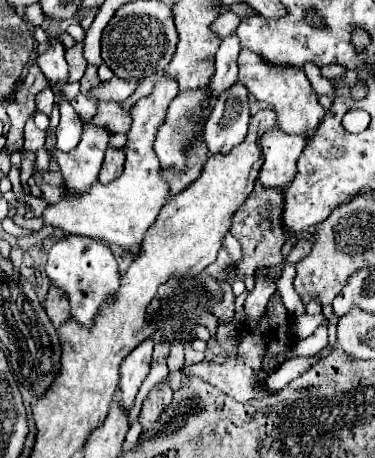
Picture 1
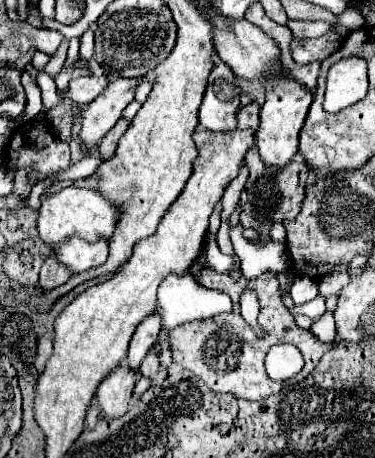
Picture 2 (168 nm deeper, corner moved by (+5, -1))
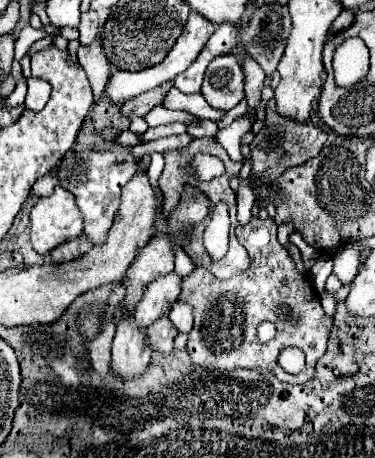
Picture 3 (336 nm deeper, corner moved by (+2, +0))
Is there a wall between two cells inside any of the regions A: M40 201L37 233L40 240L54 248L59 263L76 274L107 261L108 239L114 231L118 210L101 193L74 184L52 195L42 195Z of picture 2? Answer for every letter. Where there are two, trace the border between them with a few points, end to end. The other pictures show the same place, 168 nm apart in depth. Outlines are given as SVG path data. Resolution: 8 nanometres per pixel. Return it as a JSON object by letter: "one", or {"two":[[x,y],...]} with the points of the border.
{"A":{"two":[[107,240],[101,238],[91,242],[74,236],[53,247]]}}

